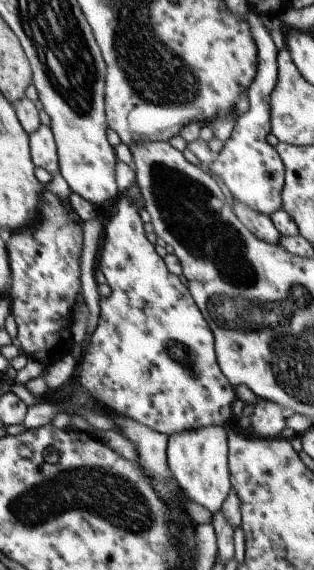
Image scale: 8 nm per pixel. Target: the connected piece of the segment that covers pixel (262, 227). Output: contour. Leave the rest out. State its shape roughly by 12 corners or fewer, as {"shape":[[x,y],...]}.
{"shape":[[238,199],[233,211],[252,234],[279,244],[281,234],[271,215]]}

